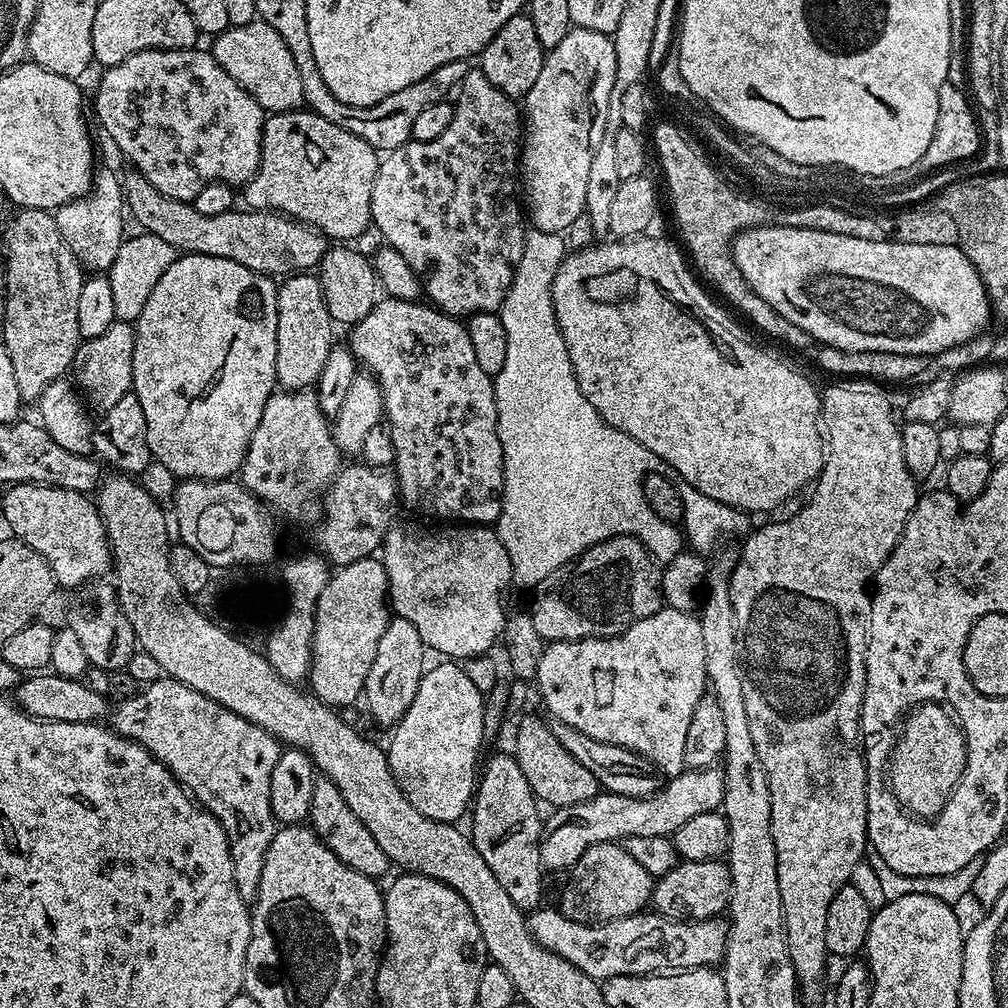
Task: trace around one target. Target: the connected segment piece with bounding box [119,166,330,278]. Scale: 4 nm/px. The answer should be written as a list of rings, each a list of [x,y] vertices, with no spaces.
[[[128,166],[125,169],[125,172],[119,173],[119,178],[131,219],[133,216],[144,227],[141,229],[147,235],[162,238],[162,242],[170,242],[177,253],[230,258],[230,262],[238,262],[250,270],[261,272],[263,276],[273,278],[315,269],[320,259],[328,253],[330,241],[324,233],[290,216],[267,210],[198,214],[198,210],[189,201],[172,200],[135,168]]]

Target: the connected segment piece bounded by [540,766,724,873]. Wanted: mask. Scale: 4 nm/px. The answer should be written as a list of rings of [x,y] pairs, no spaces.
[[[719,767],[685,770],[677,774],[677,776],[671,777],[667,784],[657,790],[653,796],[630,798],[622,794],[601,791],[600,795],[581,804],[555,809],[551,813],[553,816],[549,820],[547,817],[542,828],[540,863],[544,865],[549,873],[560,871],[563,873],[565,870],[571,870],[578,862],[578,858],[582,858],[582,854],[586,854],[586,850],[590,850],[590,846],[620,842],[631,836],[634,838],[671,837],[672,833],[678,830],[678,826],[690,822],[690,818],[698,818],[698,814],[717,811],[724,803],[724,773]]]

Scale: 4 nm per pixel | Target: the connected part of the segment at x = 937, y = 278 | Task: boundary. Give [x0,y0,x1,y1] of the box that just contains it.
[730,224,993,357]

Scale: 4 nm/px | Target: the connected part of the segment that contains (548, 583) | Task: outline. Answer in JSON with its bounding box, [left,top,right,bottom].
[530,536,662,640]

